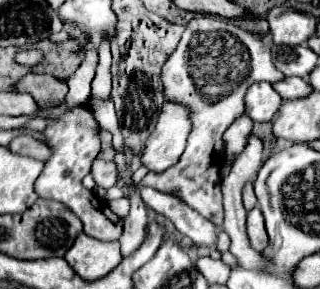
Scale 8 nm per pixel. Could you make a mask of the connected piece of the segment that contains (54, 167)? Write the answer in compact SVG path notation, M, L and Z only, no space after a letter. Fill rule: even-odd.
M76 105L62 115L46 115L50 125L42 131L44 143L52 151L50 159L44 163L40 177L36 179L36 195L40 199L54 199L66 205L74 215L80 217L84 233L98 241L118 241L124 231L124 219L110 211L110 207L96 197L94 191L84 189L82 179L90 173L90 165L100 153L100 127L88 107Z

